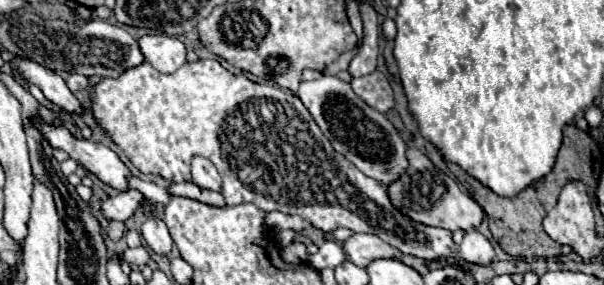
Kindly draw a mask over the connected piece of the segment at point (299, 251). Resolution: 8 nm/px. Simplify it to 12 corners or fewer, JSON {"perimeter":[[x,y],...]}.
{"perimeter":[[293,242],[281,250],[285,262],[305,262],[307,248]]}

